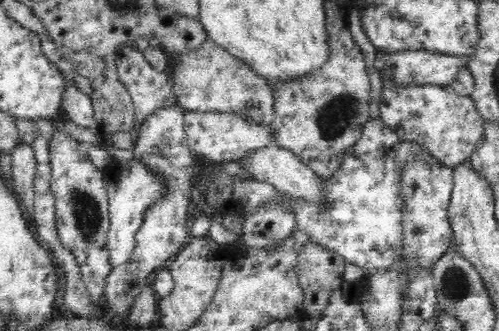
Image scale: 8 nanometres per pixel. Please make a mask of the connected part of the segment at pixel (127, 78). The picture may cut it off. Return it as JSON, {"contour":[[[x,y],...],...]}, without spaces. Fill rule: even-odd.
{"contour":[[[128,43],[116,46],[114,53],[119,80],[126,86],[133,100],[136,125],[141,124],[154,108],[178,106],[179,98],[174,92],[174,84],[168,81],[168,73],[165,70],[154,69],[152,63],[146,59],[144,50],[140,51],[136,44]]]}

